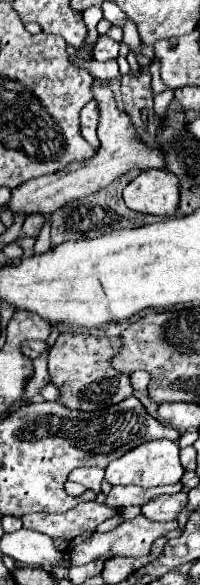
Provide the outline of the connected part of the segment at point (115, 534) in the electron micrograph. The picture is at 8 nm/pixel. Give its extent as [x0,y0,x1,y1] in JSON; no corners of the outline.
[72,515,178,565]

